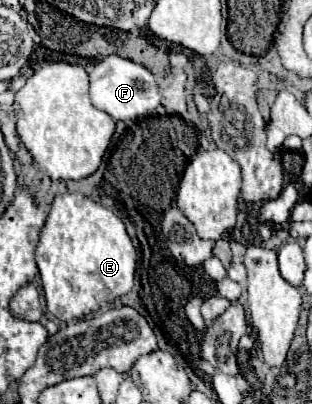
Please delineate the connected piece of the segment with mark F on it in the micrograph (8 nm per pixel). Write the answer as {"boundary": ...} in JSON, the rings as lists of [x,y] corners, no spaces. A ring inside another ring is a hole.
{"boundary":[[[115,54],[95,62],[89,68],[89,96],[95,108],[107,112],[115,120],[135,120],[149,116],[161,102],[161,94],[153,72],[133,60]]]}

